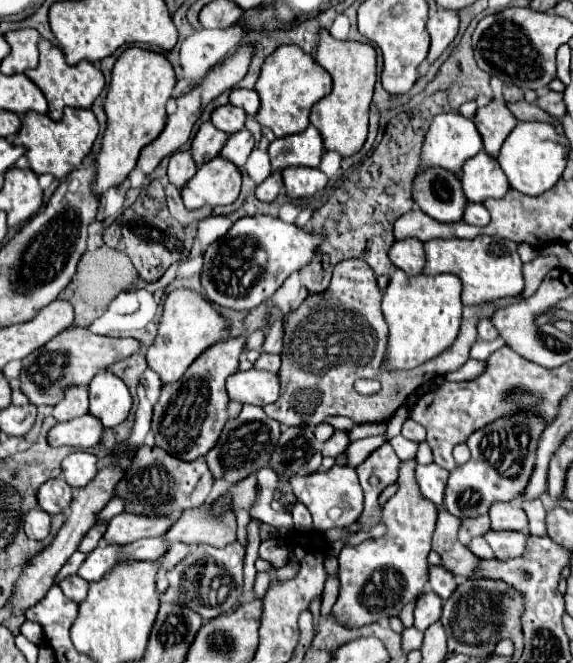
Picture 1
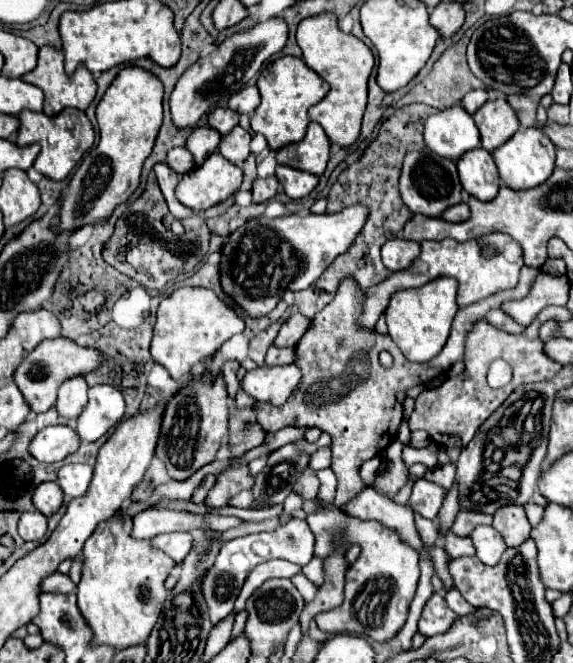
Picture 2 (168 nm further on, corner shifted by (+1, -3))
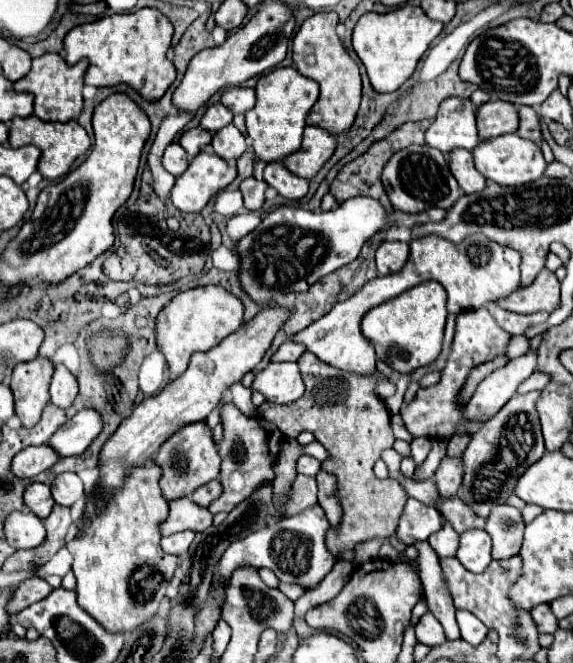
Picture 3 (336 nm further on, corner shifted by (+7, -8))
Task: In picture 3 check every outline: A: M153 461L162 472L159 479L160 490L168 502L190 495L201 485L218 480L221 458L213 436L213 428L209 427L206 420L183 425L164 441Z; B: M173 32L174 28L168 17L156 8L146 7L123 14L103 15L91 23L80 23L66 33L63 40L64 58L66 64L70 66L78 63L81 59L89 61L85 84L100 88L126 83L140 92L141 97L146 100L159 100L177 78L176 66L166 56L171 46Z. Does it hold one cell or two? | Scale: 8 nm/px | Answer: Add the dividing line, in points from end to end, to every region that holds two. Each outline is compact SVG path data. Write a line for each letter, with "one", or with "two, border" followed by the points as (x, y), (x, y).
A: one
B: one

